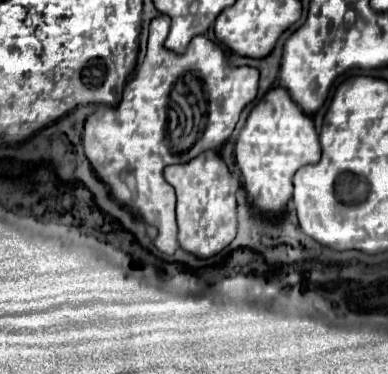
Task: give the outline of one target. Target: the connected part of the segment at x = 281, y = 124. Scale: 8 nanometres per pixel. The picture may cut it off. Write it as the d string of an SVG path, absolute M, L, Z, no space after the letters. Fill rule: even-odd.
M272 88L248 114L234 148L242 184L252 204L264 214L282 212L292 198L292 176L306 164L320 160L320 142L314 122L290 100L284 88Z

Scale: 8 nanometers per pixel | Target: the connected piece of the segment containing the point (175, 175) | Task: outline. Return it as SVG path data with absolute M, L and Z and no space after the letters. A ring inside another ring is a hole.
M208 150L186 164L164 170L164 178L176 190L176 222L180 248L196 258L210 258L222 252L236 236L236 190L238 182L228 172L224 160Z

